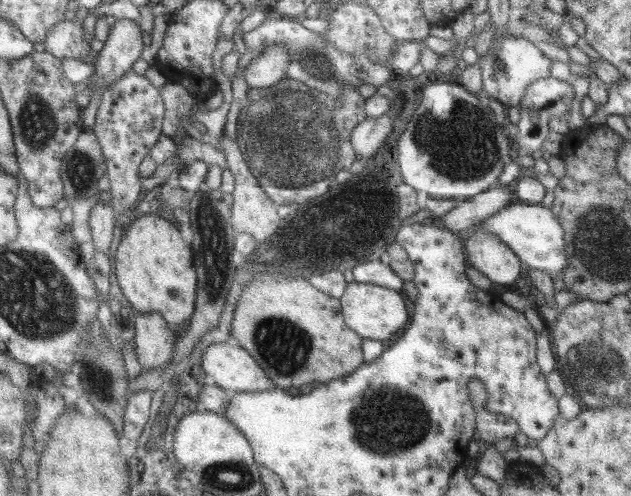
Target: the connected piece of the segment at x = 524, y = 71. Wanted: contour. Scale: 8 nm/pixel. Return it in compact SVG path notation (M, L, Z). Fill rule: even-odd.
M501 36L497 43L493 42L492 38L485 55L479 56L476 61L481 72L482 91L487 95L487 98L509 106L516 105L527 85L531 85L537 79L549 77L551 62L552 60L541 53L541 50L530 41L513 36ZM493 57L502 59L504 63L503 70L497 70L497 73L493 72L493 67L491 67Z

